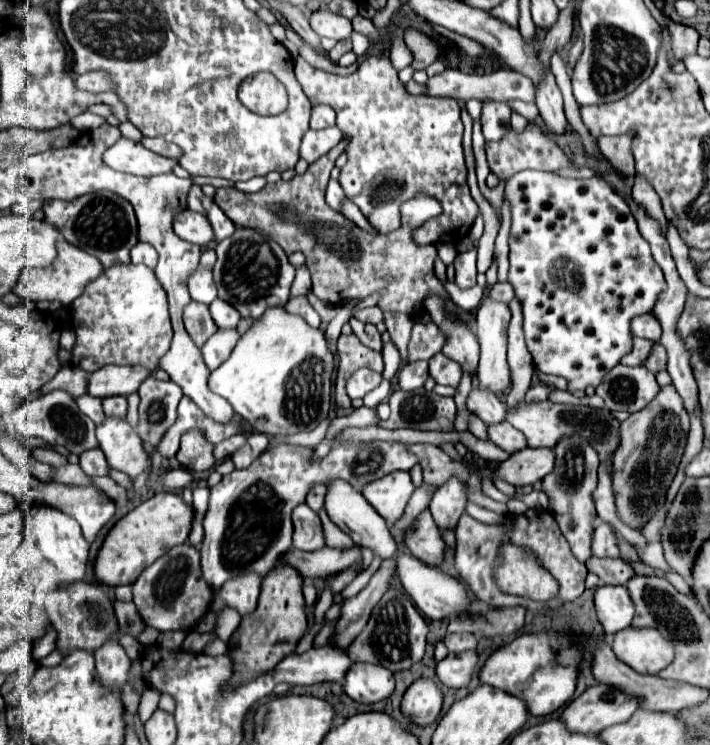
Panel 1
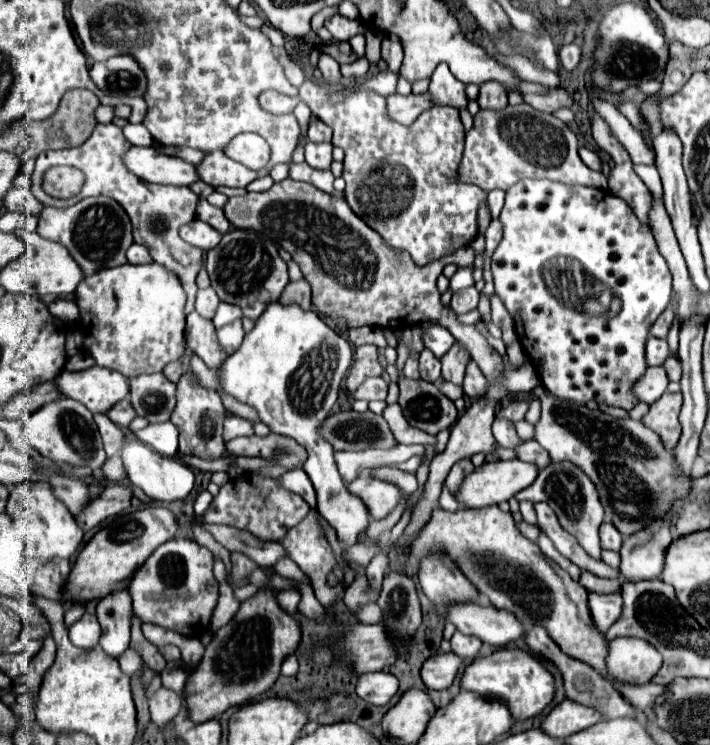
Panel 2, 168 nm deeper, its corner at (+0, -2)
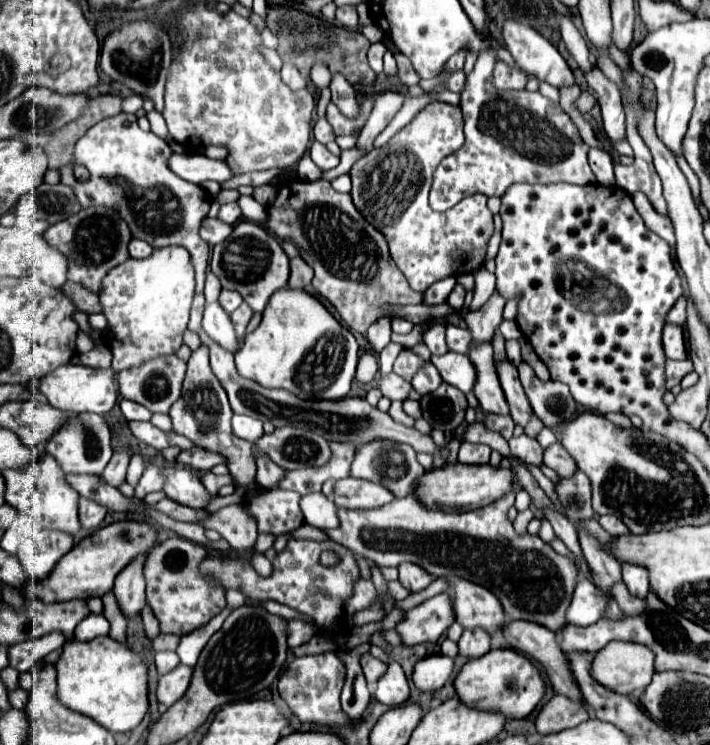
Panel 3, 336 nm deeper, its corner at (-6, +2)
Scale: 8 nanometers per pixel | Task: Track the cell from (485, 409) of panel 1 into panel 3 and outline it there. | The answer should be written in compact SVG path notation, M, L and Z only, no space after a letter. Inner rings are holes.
M522 434L518 438L510 438L508 444L510 444L510 452L514 456L518 456L522 462L534 464L534 466L542 466L544 464L542 462L542 452L544 450L542 450L542 446L536 440L532 440L532 438Z

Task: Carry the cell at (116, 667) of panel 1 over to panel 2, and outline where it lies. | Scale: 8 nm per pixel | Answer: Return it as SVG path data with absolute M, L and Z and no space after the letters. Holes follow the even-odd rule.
M128 590L112 592L96 606L96 616L102 626L100 648L112 658L120 658L130 644L130 614L132 600Z

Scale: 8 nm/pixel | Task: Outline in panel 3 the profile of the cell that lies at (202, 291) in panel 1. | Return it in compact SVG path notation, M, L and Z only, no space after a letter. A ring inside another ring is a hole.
M218 302L206 304L204 318L202 318L202 330L212 340L222 344L222 348L226 348L228 352L236 352L240 348L240 342L236 338L236 332L234 332L234 326L230 322L230 316L222 310L222 306Z

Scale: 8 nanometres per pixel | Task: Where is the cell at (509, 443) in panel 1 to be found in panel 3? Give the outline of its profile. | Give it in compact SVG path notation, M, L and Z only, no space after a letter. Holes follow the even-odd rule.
M560 442L552 444L550 448L546 448L544 464L548 468L552 468L558 476L574 476L574 472L578 470L578 466L574 464L574 458L568 456L566 448L562 448Z

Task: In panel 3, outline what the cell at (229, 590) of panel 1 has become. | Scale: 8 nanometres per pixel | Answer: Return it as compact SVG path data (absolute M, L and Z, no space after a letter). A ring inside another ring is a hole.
M230 504L210 514L210 520L202 520L206 530L216 530L234 550L252 550L258 528L254 516L246 514L242 504Z

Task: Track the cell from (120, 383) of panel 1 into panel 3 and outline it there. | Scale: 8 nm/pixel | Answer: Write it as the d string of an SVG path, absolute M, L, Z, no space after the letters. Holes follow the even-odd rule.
M66 364L58 370L54 370L50 376L42 376L42 380L34 380L30 384L36 392L44 394L48 404L66 410L72 414L82 414L82 412L96 412L96 414L106 414L112 410L116 404L118 396L118 384L116 384L116 374L114 370L94 370L86 366L76 366L76 364Z

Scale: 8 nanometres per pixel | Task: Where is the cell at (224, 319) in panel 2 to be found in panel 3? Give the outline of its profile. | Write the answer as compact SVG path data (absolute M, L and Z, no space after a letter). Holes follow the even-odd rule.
M222 288L218 302L222 304L222 308L224 308L228 314L232 314L232 312L234 312L234 310L236 310L236 308L242 304L242 296L240 296L238 292L234 292L234 290Z

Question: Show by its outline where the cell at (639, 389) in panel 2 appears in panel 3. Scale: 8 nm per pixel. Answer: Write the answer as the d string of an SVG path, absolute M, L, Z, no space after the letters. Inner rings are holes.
M686 358L686 360L682 360L682 362L678 362L678 360L668 360L666 362L666 388L670 390L670 388L674 388L676 384L680 384L680 380L688 374L688 372L692 372L694 370L694 366L692 366L692 360L690 358Z

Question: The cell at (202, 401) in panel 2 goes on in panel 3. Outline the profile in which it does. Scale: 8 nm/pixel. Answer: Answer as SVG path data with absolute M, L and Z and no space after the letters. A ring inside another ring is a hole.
M204 344L198 350L194 350L188 360L186 378L182 384L182 396L170 408L170 418L174 422L174 432L190 438L200 448L206 448L210 452L218 452L220 456L226 456L226 466L238 486L254 482L256 464L252 458L252 444L234 436L234 432L232 432L232 426L230 426L232 410L228 404L228 396L226 396L222 384L218 384L218 378L214 376L212 368L208 364L208 348Z

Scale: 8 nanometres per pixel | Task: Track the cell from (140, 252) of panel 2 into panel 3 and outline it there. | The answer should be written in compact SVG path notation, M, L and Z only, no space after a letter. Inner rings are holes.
M138 238L130 240L128 250L130 250L132 258L146 258L146 256L152 254L152 246L148 242L144 242L144 240L138 240Z

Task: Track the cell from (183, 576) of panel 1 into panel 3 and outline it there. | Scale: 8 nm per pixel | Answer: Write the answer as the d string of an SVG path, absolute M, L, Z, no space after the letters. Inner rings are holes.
M168 538L166 542L158 544L148 552L146 558L146 600L152 606L158 622L160 622L160 632L164 634L188 634L204 624L208 624L216 614L220 614L226 606L224 590L218 586L212 586L210 580L206 580L198 564L202 558L208 554L208 550L192 540L186 538Z

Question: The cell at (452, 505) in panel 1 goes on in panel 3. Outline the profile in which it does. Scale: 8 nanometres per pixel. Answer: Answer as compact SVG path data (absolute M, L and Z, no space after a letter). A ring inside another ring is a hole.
M462 442L458 452L458 462L488 462L490 460L490 446L484 444L470 444Z

